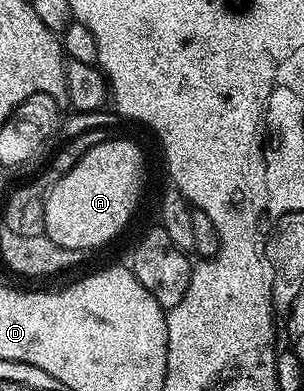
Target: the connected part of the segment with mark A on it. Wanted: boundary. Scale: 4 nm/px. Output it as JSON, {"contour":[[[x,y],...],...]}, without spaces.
{"contour":[[[110,139],[85,152],[81,160],[65,175],[58,178],[52,189],[46,190],[45,227],[43,233],[53,243],[86,251],[98,245],[107,245],[127,224],[139,205],[139,192],[143,189],[143,153],[131,141]]]}

